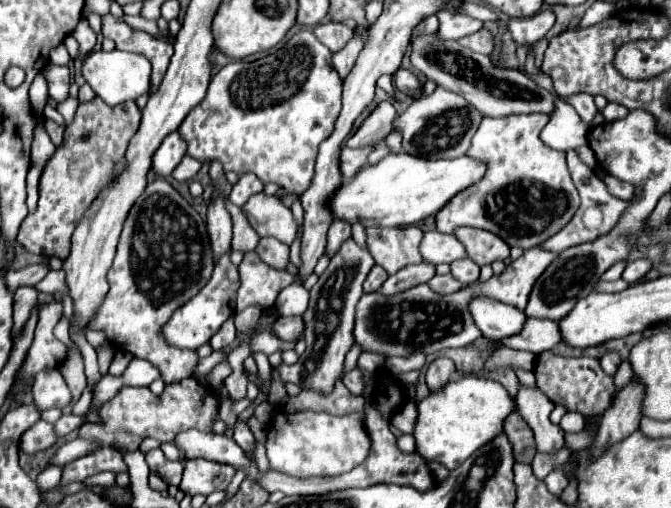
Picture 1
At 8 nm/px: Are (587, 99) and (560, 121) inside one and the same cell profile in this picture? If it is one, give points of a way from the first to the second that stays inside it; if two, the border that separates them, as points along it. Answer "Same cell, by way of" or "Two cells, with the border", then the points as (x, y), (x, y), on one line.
Two cells, with the border (562, 100), (572, 109), (575, 109), (575, 112), (589, 128)

